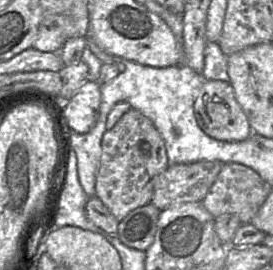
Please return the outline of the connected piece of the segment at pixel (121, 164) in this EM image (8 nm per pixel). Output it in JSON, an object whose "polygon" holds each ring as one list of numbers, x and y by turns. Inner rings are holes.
{"polygon":[[131,108,101,140,96,177,96,196,120,222,135,210,151,203,156,178,169,166,164,140,154,124]]}

